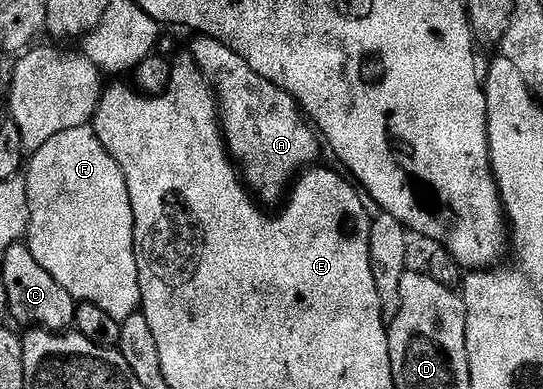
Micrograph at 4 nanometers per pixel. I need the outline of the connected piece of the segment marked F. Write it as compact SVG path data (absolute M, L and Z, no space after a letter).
M91 125L70 128L70 132L58 132L58 136L46 140L42 148L31 151L26 162L28 195L30 196L30 224L26 245L34 252L34 260L70 292L77 303L98 304L102 312L124 322L141 309L138 260L134 240L134 208L130 204L130 192L126 188L126 176L122 168L106 152L102 140Z

